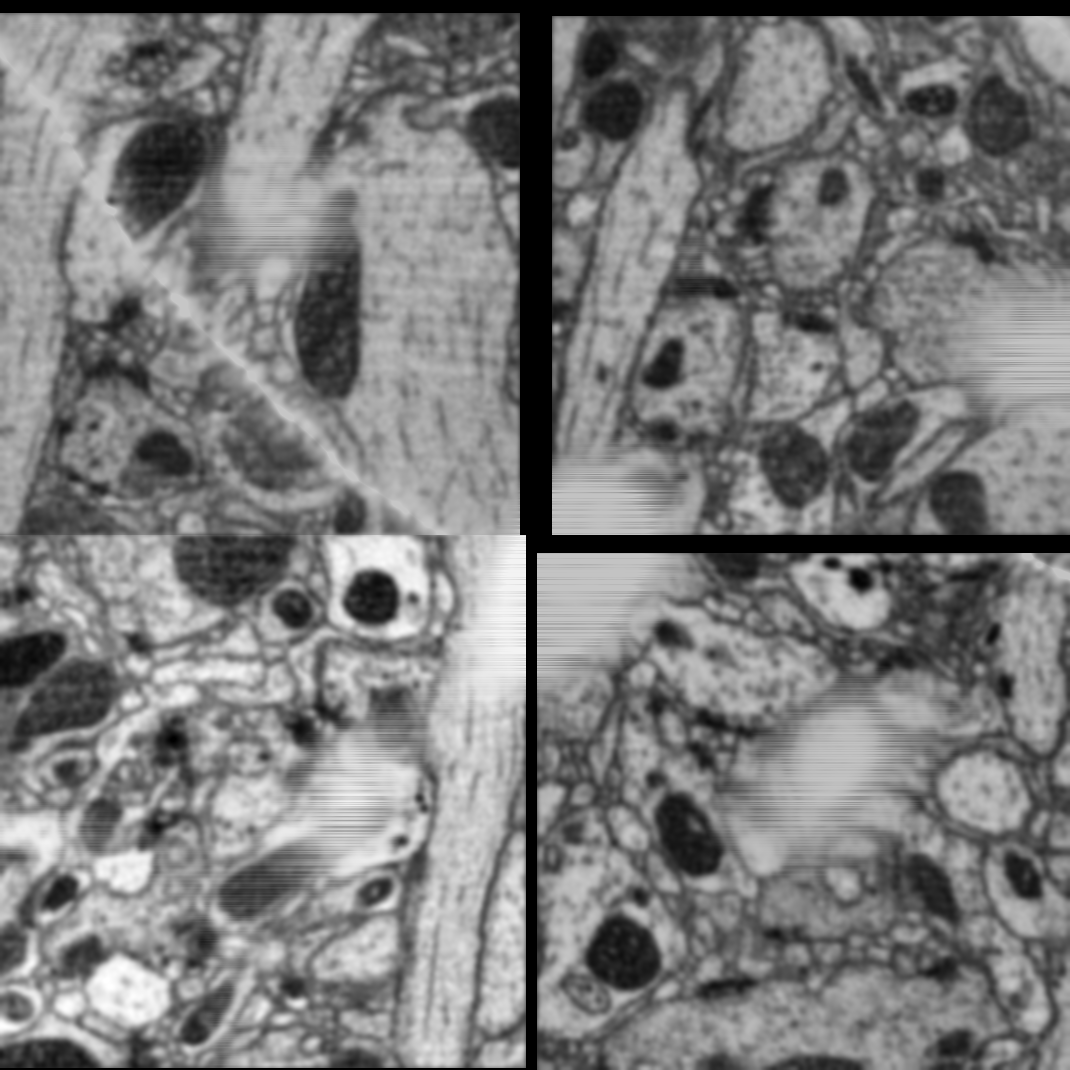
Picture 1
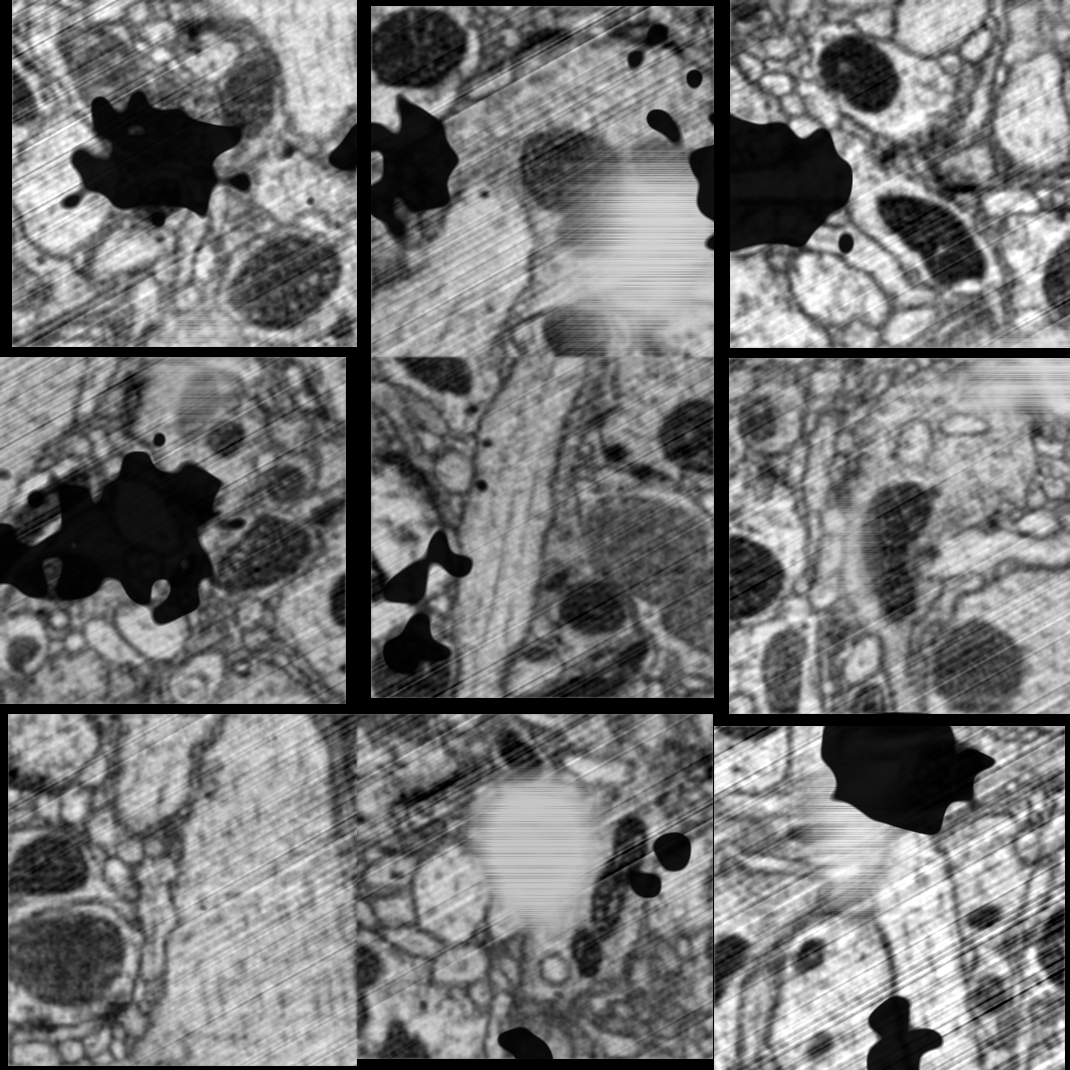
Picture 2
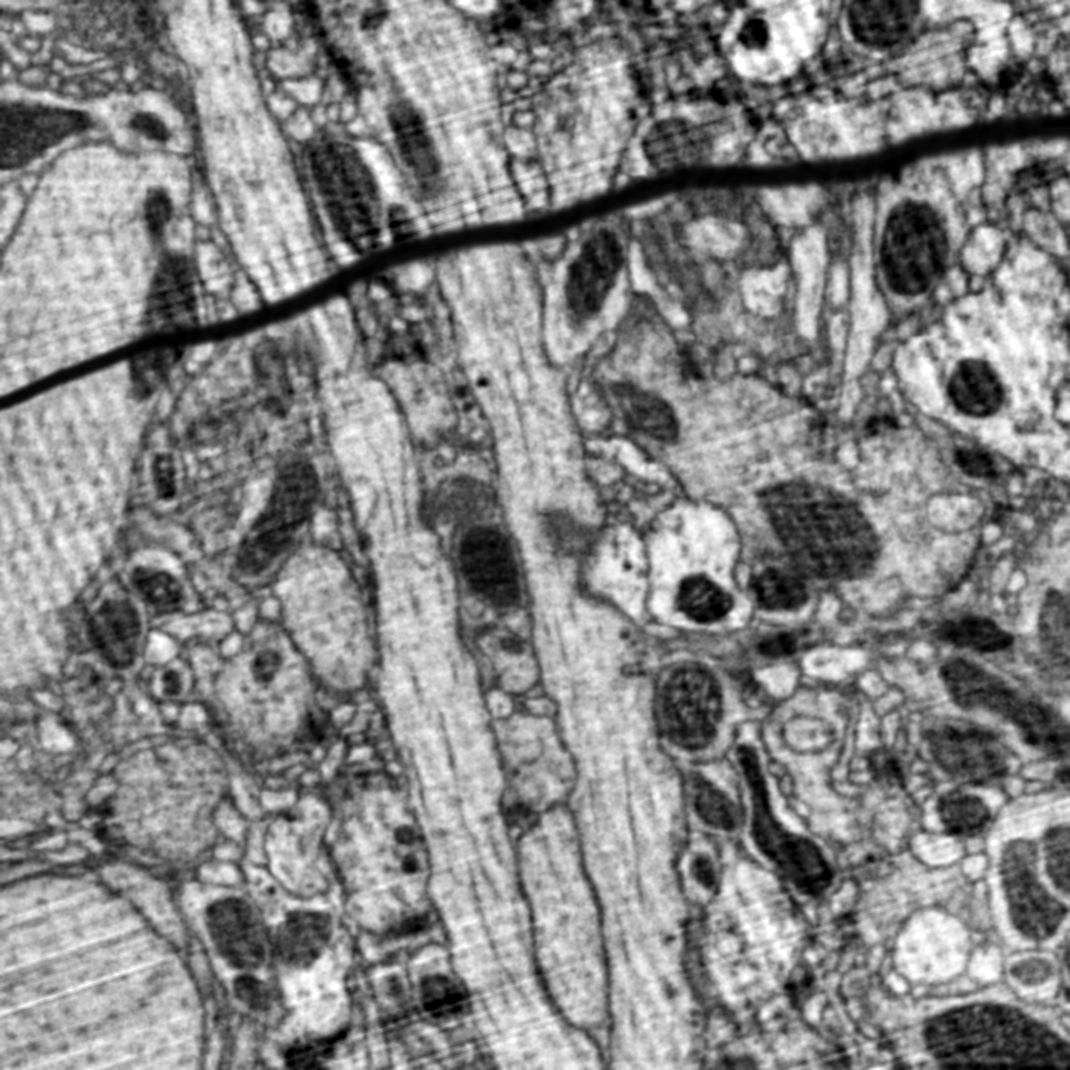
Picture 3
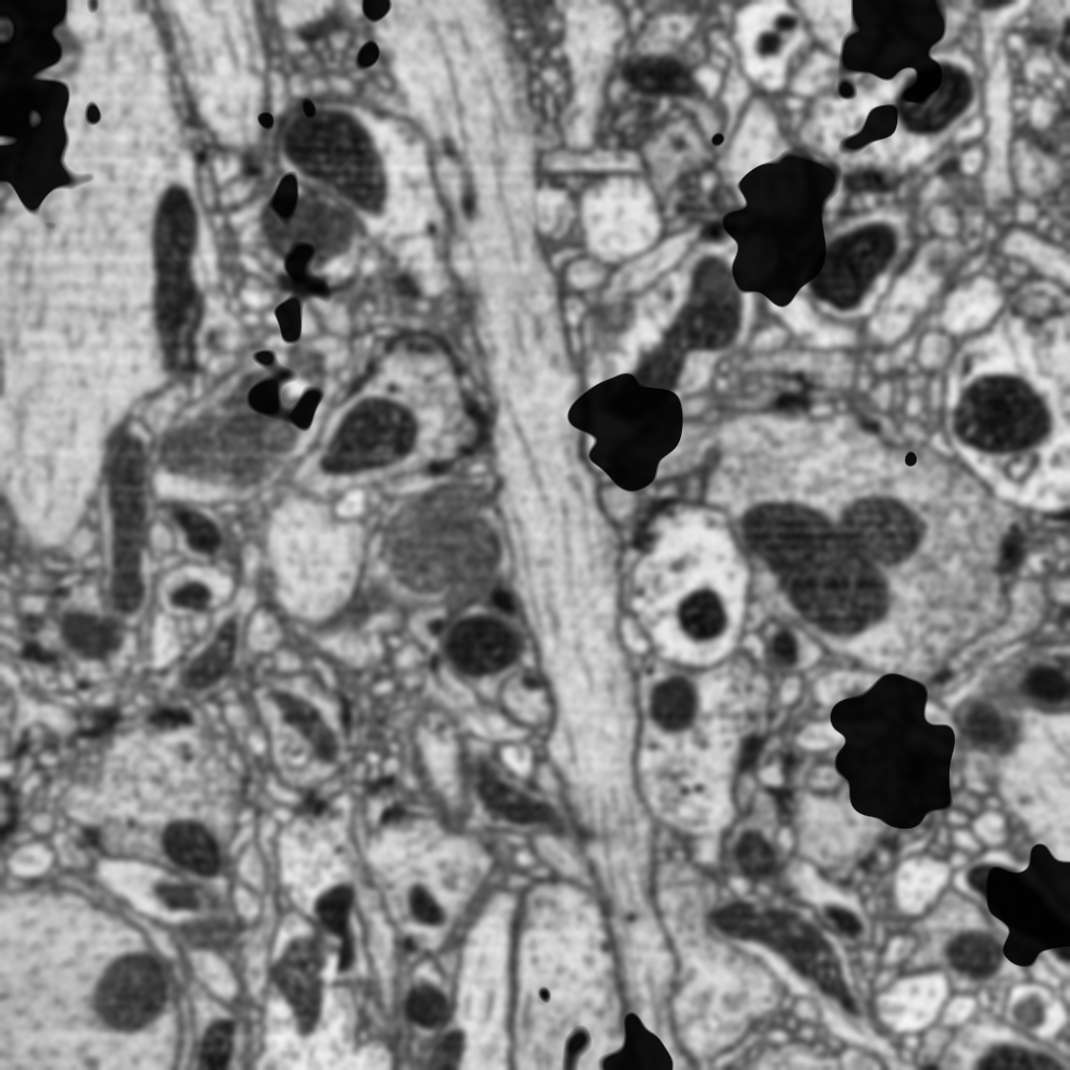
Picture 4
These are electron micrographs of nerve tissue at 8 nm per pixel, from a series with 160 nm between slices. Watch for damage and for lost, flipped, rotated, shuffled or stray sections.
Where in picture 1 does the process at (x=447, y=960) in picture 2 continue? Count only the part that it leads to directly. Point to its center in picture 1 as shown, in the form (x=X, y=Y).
(x=1065, y=834)

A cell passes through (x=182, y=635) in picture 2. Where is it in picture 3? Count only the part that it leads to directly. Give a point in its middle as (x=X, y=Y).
(x=933, y=947)

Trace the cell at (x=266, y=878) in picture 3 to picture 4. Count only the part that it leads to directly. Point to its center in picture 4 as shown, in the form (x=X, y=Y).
(x=315, y=1006)

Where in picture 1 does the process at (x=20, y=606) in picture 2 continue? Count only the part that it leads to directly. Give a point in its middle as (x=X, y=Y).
(x=151, y=924)

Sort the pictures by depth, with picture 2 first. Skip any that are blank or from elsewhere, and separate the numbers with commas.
2, 4, 1, 3

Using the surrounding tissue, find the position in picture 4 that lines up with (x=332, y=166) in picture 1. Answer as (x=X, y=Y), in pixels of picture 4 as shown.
(x=186, y=144)

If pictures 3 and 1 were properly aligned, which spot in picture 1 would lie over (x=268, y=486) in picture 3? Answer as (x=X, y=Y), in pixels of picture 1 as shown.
(x=249, y=507)

